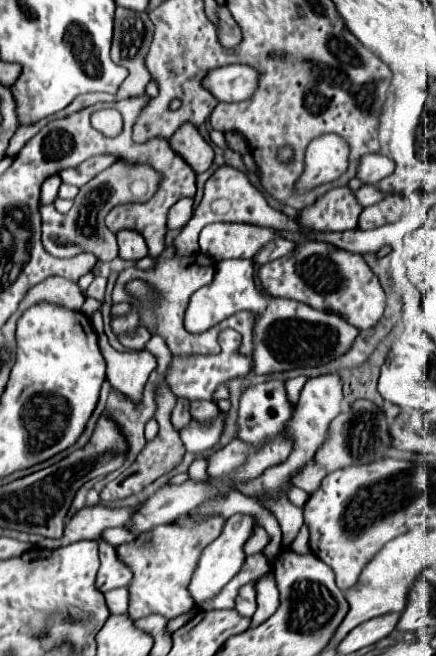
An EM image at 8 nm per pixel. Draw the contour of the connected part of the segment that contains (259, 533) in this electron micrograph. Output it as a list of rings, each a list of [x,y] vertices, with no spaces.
[[[257,524],[257,526],[253,528],[253,534],[249,536],[249,540],[245,542],[245,546],[243,546],[243,552],[245,552],[247,556],[253,556],[253,554],[261,552],[261,550],[265,548],[265,544],[267,544],[267,542],[269,542],[269,536],[267,536],[265,528]]]

